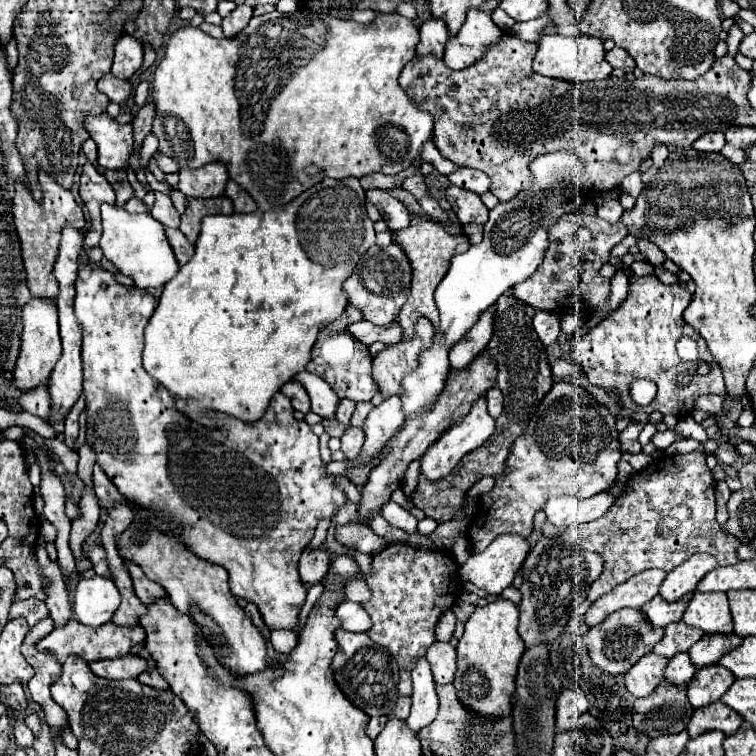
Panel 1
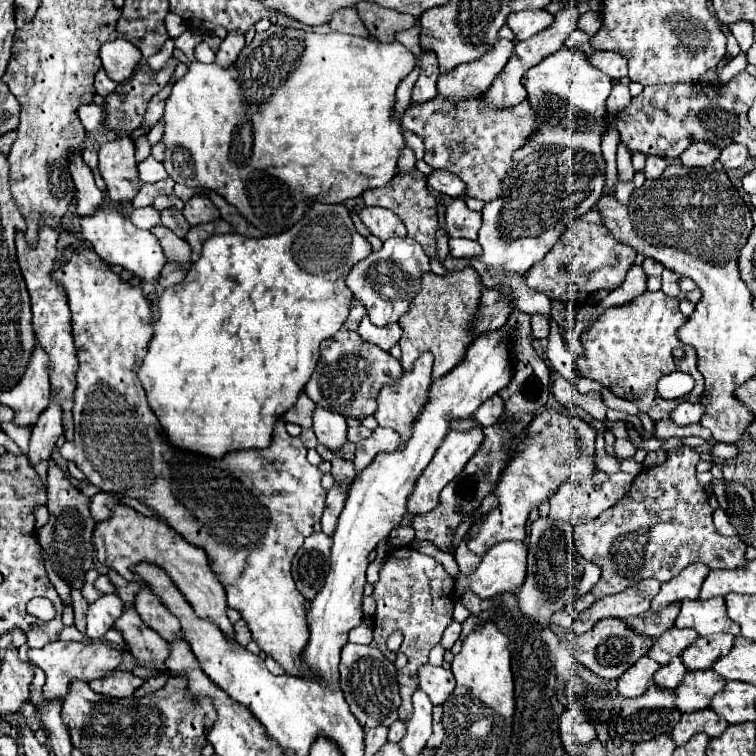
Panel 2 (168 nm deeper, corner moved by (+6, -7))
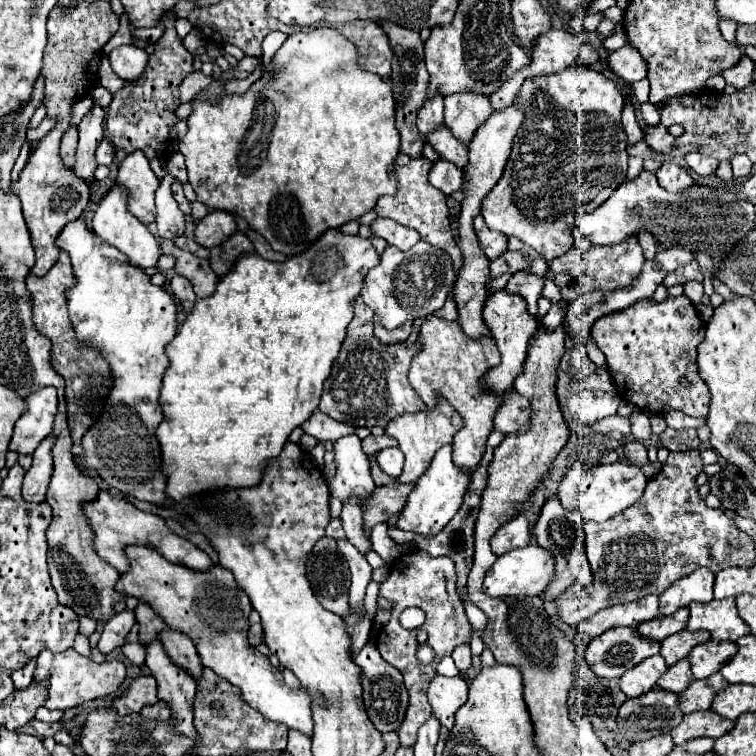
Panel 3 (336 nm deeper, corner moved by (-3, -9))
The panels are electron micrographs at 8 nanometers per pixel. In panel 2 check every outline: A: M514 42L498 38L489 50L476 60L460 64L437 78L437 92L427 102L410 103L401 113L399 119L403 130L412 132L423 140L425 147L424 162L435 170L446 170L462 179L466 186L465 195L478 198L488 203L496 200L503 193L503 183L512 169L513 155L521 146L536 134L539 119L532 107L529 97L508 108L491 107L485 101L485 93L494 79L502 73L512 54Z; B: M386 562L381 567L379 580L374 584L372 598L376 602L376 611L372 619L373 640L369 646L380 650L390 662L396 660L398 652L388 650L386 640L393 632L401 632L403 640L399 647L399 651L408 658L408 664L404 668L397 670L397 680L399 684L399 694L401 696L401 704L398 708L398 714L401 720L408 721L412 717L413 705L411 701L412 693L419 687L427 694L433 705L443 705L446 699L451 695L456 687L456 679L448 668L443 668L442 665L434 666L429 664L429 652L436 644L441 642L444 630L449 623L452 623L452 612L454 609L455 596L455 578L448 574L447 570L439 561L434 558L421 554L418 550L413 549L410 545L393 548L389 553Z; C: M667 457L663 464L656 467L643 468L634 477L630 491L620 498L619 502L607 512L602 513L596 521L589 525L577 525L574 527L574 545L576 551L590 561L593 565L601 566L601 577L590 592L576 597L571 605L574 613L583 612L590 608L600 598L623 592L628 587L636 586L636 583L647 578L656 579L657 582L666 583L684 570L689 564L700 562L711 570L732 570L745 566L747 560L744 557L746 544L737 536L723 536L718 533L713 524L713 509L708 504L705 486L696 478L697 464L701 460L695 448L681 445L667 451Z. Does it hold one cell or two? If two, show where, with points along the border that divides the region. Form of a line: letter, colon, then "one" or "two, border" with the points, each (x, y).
A: two, border (484, 93), (469, 95), (455, 102), (450, 101), (440, 93), (438, 94)
B: two, border (428, 663), (425, 662), (417, 670), (419, 686)
C: one

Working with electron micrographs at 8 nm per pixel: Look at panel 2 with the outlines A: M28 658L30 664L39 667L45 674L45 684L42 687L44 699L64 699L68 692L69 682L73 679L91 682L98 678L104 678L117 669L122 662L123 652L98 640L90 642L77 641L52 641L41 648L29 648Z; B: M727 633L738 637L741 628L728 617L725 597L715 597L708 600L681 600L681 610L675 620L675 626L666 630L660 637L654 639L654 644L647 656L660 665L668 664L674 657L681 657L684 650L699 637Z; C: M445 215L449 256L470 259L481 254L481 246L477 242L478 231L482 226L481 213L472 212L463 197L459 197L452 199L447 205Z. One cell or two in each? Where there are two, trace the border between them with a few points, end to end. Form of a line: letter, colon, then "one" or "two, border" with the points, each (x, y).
A: one
B: two, border (675, 625), (680, 628), (691, 628), (699, 636)
C: two, border (449, 237), (470, 237), (476, 240)

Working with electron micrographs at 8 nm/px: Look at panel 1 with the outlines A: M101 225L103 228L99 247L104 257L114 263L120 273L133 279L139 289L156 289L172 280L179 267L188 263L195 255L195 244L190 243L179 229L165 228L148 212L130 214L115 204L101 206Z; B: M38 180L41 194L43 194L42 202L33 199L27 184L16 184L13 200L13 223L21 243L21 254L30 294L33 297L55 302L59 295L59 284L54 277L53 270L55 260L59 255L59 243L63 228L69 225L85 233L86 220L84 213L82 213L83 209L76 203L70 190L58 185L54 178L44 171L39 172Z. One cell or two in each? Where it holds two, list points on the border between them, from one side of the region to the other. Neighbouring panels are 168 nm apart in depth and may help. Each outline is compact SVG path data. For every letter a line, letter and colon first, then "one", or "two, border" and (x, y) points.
A: two, border (165, 228), (165, 237), (174, 253), (175, 260), (181, 265)
B: one

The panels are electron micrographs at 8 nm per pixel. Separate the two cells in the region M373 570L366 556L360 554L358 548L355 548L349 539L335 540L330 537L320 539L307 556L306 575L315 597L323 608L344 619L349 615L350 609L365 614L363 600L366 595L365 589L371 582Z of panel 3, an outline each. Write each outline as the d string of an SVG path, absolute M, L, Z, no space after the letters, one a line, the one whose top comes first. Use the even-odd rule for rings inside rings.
M335 539L317 541L307 556L306 575L321 606L345 619L350 613L350 569Z
M337 539L338 550L342 552L347 565L350 569L350 589L349 602L350 609L354 612L365 614L366 610L363 605L365 598L365 589L371 582L374 568L369 565L366 556L359 553L349 539Z

